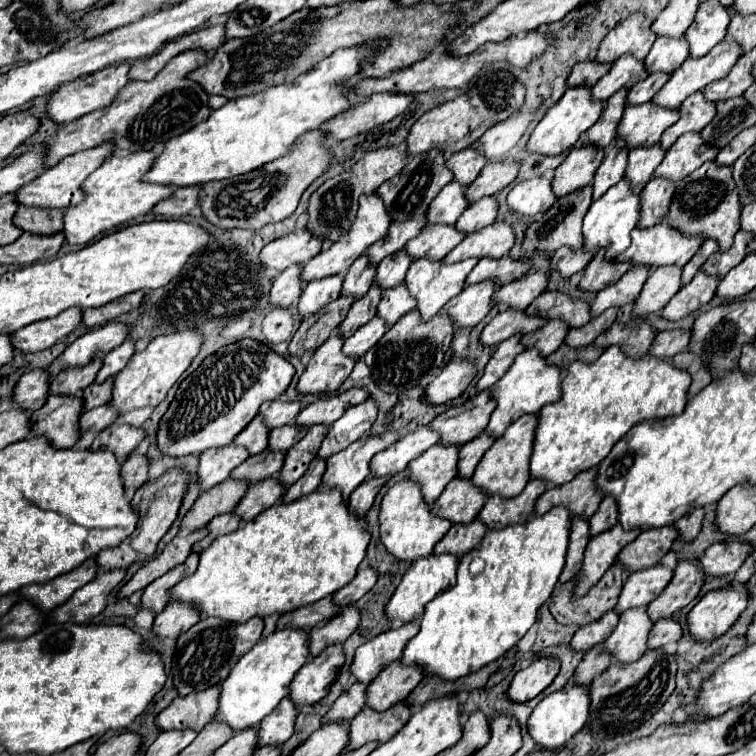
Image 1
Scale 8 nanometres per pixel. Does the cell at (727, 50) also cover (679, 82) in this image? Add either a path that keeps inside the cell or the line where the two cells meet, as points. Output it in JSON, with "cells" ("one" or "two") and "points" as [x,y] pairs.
{"cells":"one","points":[[706,80]]}

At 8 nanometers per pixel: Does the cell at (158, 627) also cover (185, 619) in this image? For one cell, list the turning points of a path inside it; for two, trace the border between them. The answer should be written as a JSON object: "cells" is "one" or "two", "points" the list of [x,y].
{"cells":"one","points":[[179,621]]}

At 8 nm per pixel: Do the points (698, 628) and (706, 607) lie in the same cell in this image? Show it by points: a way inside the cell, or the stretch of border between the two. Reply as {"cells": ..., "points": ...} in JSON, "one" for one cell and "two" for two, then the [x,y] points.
{"cells":"one","points":[[702,618]]}

